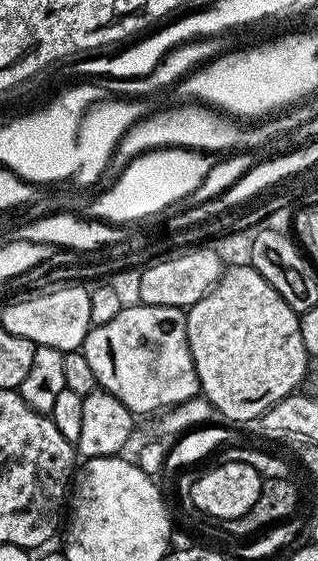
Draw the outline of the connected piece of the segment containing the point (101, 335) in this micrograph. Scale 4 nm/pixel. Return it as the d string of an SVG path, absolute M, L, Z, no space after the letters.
M129 305L107 323L92 325L82 353L93 367L98 388L112 393L132 415L158 414L200 396L201 390L187 338L187 315L177 307Z

